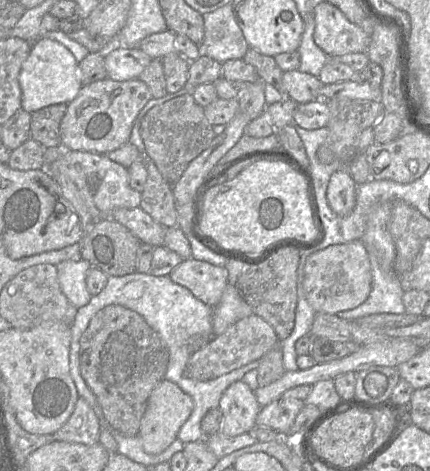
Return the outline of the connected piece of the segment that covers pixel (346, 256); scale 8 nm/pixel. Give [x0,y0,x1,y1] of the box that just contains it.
[303,239,372,314]

